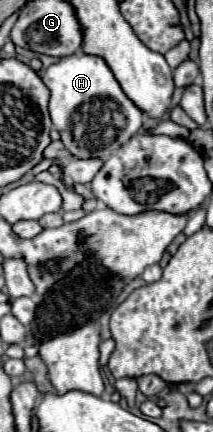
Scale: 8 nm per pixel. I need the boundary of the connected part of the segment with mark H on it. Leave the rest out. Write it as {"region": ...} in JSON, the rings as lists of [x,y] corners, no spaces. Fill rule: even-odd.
{"region":[[[77,52],[49,66],[41,78],[51,92],[49,112],[53,126],[59,130],[61,142],[73,158],[107,160],[109,154],[113,154],[141,130],[143,112],[125,96],[103,58]],[[81,104],[87,106],[87,124],[73,124],[73,114],[77,112],[75,108]]]}

